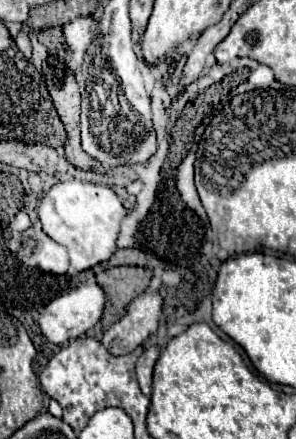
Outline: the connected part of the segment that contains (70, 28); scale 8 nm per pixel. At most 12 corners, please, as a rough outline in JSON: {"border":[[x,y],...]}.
{"border":[[92,17],[60,29],[68,39],[68,69],[82,67],[86,49],[100,35]]}

